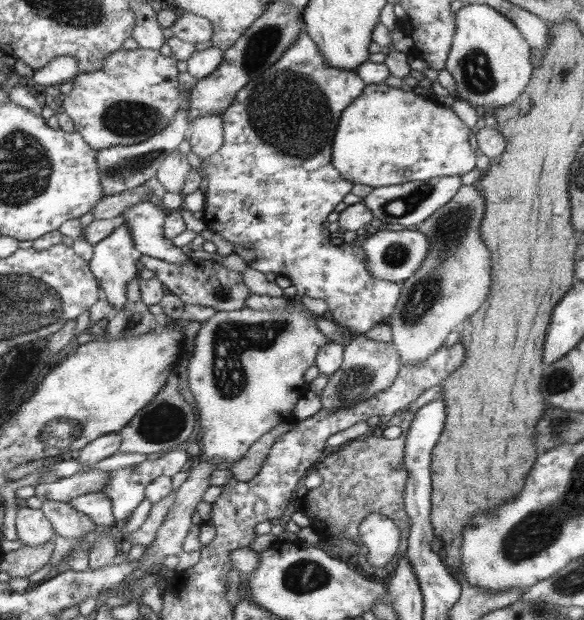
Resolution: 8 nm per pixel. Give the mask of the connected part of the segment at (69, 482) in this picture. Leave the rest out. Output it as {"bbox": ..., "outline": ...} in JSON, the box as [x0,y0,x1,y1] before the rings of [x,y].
{"bbox":[35,471,109,503],"outline":[[[109,471],[80,472],[72,477],[60,478],[54,483],[38,483],[35,486],[35,496],[44,501],[53,499],[69,503],[75,497],[89,493],[100,492],[109,480]]]}

